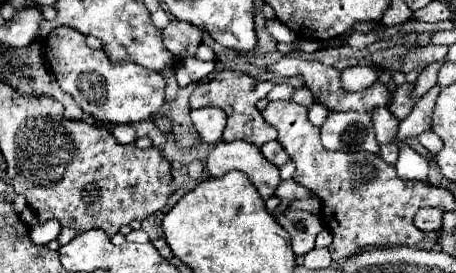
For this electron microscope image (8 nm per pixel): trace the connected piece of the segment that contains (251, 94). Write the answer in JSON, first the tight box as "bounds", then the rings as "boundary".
{"bounds":[189,70,277,146],"boundary":[[[223,70],[219,72],[213,80],[209,82],[201,82],[197,84],[197,88],[193,90],[191,98],[189,98],[189,108],[197,110],[197,108],[205,108],[205,106],[213,106],[213,108],[221,108],[227,114],[227,126],[223,132],[223,142],[233,142],[233,140],[243,140],[255,146],[263,146],[265,142],[277,140],[277,130],[273,126],[269,126],[261,112],[257,110],[257,100],[265,98],[271,88],[275,84],[271,80],[257,80],[255,76],[247,74],[247,72],[239,72],[239,70]]]}

